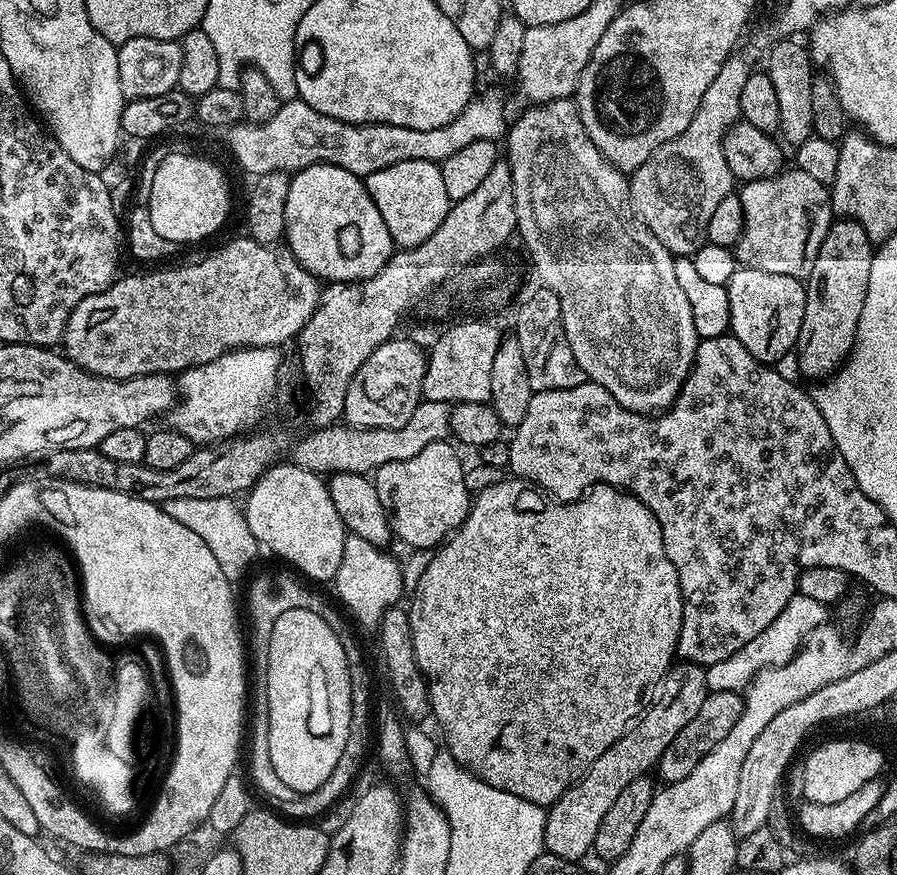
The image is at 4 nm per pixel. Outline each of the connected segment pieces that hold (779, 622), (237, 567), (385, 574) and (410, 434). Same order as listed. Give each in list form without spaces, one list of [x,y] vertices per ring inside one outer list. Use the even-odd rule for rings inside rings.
[[[799,594],[792,596],[790,602],[786,602],[786,610],[782,610],[782,614],[778,614],[778,618],[774,618],[774,622],[770,622],[770,626],[766,626],[766,630],[762,630],[762,634],[758,634],[758,638],[754,638],[754,642],[746,642],[746,646],[742,646],[742,650],[730,654],[730,658],[726,658],[722,662],[714,662],[704,668],[708,691],[740,692],[748,687],[748,684],[760,671],[789,663],[807,636],[816,627],[826,623],[824,612],[826,612],[825,605],[814,602],[814,598],[806,598]]]
[[[223,496],[222,498],[174,498],[167,500],[162,505],[164,512],[174,518],[174,522],[179,522],[181,526],[186,526],[186,530],[194,530],[202,542],[214,554],[214,559],[218,561],[218,566],[222,566],[222,574],[233,582],[239,582],[244,576],[244,571],[252,564],[252,559],[256,556],[258,545],[254,534],[250,534],[250,526],[246,522],[241,505],[235,499]]]
[[[351,534],[344,537],[342,562],[336,571],[334,587],[349,614],[370,630],[377,627],[386,610],[401,603],[400,595],[406,592],[401,561],[396,561],[381,545]]]
[[[421,399],[420,405],[410,414],[406,426],[397,428],[349,428],[343,422],[330,425],[329,428],[315,428],[297,439],[290,449],[291,463],[302,466],[302,470],[310,470],[317,474],[334,472],[375,473],[376,469],[390,462],[402,462],[406,458],[414,458],[426,446],[439,440],[449,439],[449,411],[446,402],[434,402]]]

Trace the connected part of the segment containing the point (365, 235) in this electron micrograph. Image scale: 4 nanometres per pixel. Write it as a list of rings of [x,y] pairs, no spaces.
[[[333,164],[306,166],[289,179],[283,239],[309,274],[321,282],[334,284],[357,284],[359,280],[369,280],[386,266],[394,251],[390,230],[386,230],[386,222],[382,222],[382,214],[378,214],[378,206],[374,206],[363,179]]]

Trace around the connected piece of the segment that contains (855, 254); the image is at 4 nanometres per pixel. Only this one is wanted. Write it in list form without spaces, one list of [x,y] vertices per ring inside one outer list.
[[[833,219],[814,266],[806,278],[806,314],[796,339],[794,356],[800,359],[800,372],[810,379],[828,378],[847,361],[856,344],[858,318],[870,286],[870,262],[874,242],[858,222]]]

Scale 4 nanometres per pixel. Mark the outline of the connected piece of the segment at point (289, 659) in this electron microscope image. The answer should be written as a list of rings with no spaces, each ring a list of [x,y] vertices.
[[[294,609],[278,612],[278,620],[270,633],[269,666],[265,686],[269,698],[270,760],[277,776],[297,794],[318,790],[338,766],[338,758],[351,732],[351,688],[353,673],[348,670],[343,649],[345,641],[323,620],[309,610]]]

